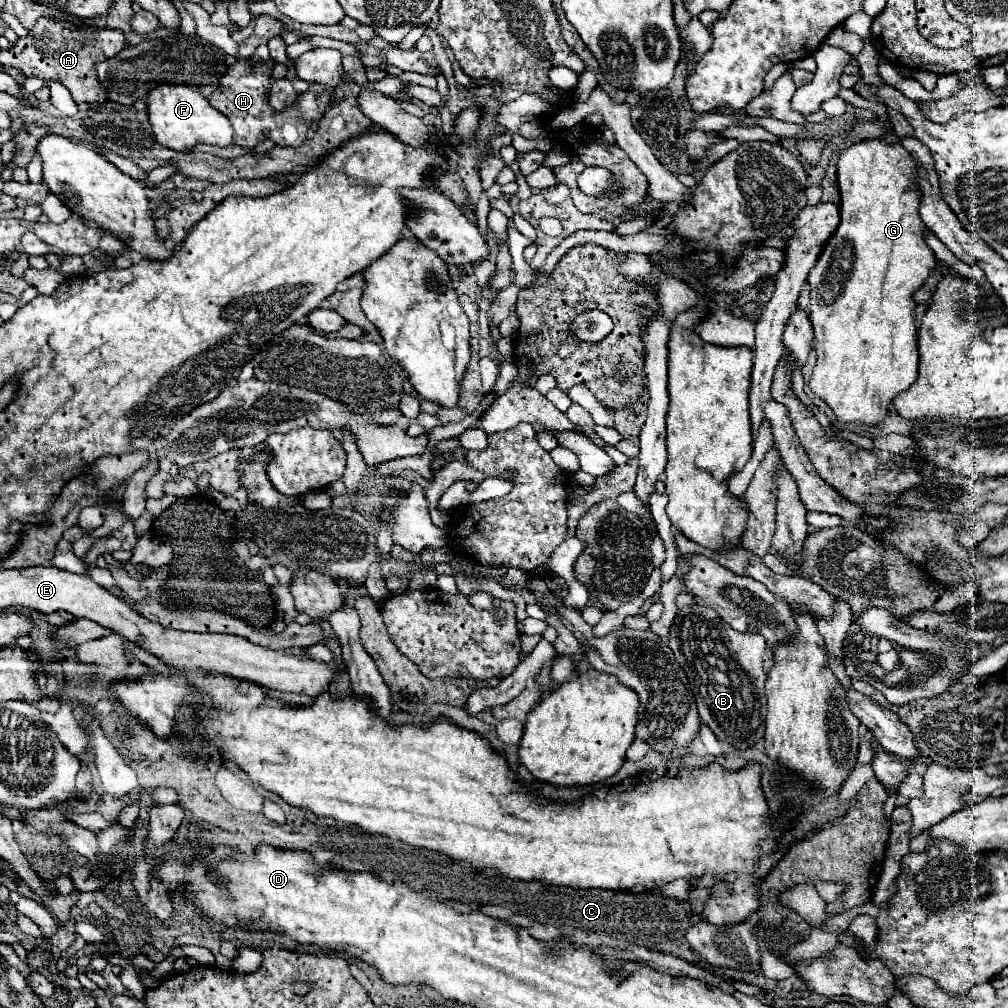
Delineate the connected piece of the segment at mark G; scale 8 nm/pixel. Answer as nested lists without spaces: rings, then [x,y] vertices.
[[[868,139],[868,141],[860,141],[856,145],[850,145],[838,161],[838,185],[840,185],[840,227],[838,231],[832,235],[832,239],[828,241],[828,245],[824,247],[820,261],[816,263],[816,267],[810,271],[808,275],[808,283],[810,283],[810,321],[814,327],[814,341],[816,341],[816,367],[814,373],[810,377],[810,389],[816,397],[820,397],[836,415],[836,419],[844,425],[850,423],[862,423],[862,425],[878,425],[884,421],[884,417],[888,415],[888,405],[892,403],[892,399],[906,391],[916,379],[918,379],[918,343],[916,343],[916,327],[914,327],[914,309],[916,303],[912,301],[912,293],[924,283],[924,279],[932,273],[936,259],[934,253],[928,249],[928,245],[924,243],[922,231],[924,231],[924,223],[918,215],[918,185],[914,181],[916,177],[916,165],[912,161],[912,157],[908,155],[908,151],[904,147],[900,147],[900,143],[894,145],[886,145],[880,139]]]

